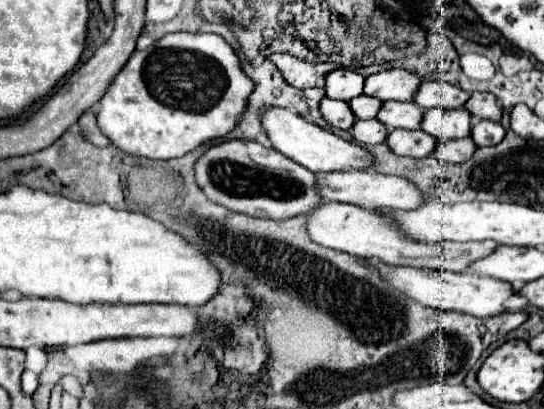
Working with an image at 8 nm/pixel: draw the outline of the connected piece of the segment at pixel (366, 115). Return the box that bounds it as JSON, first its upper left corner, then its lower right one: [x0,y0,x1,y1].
[349,95,383,121]

